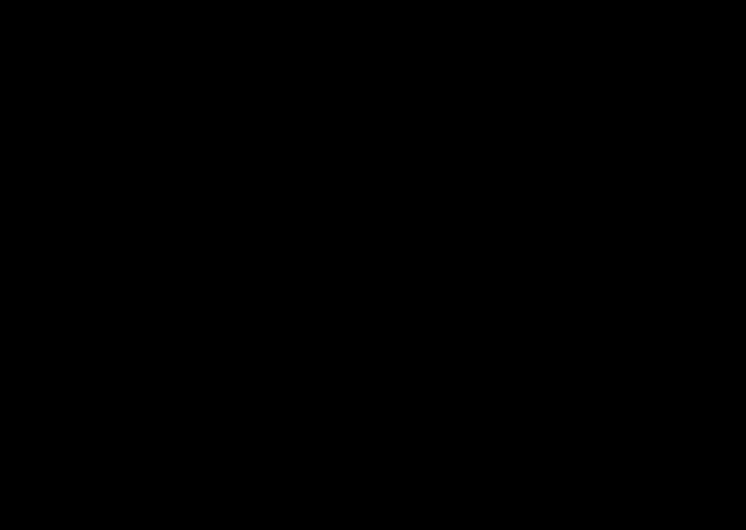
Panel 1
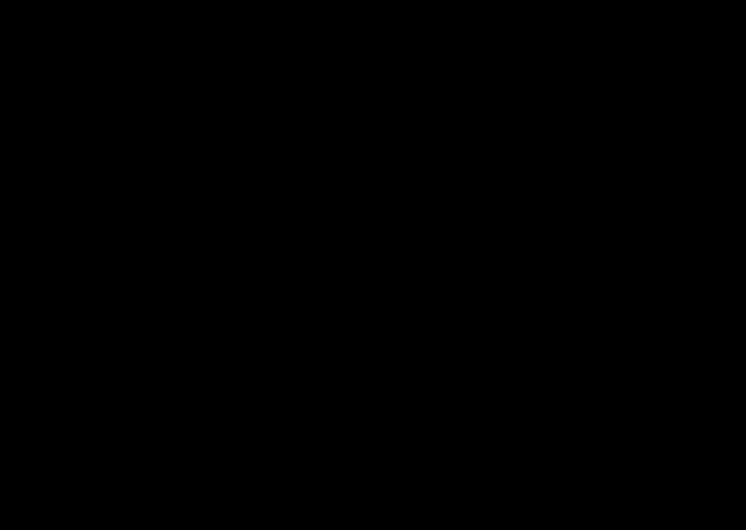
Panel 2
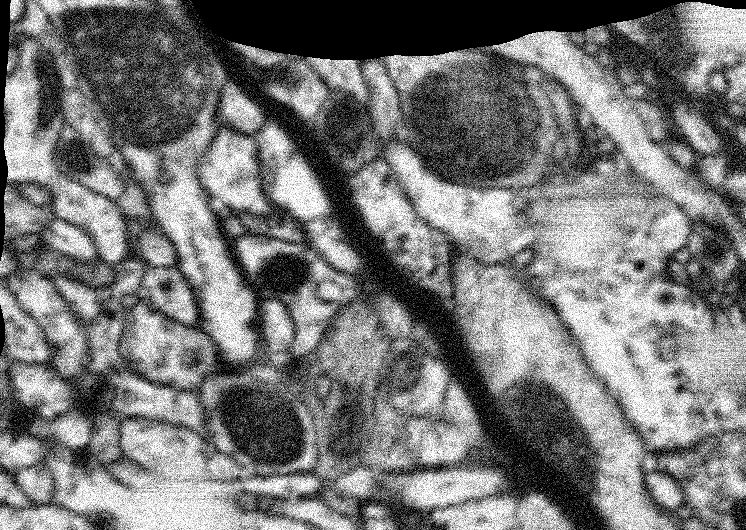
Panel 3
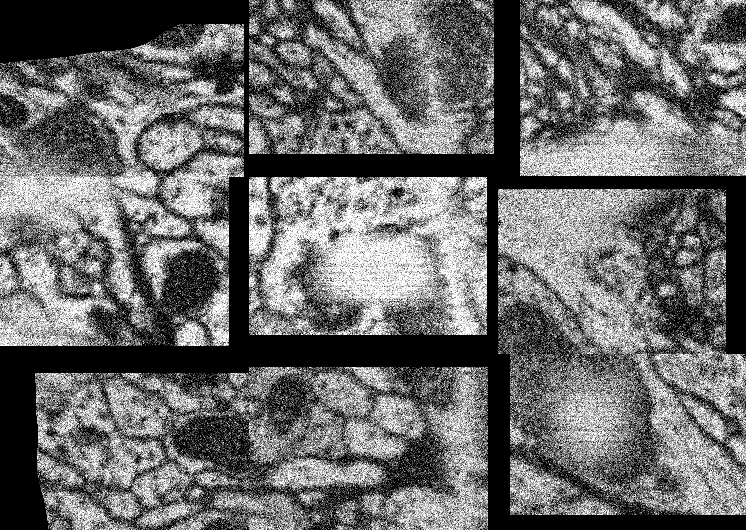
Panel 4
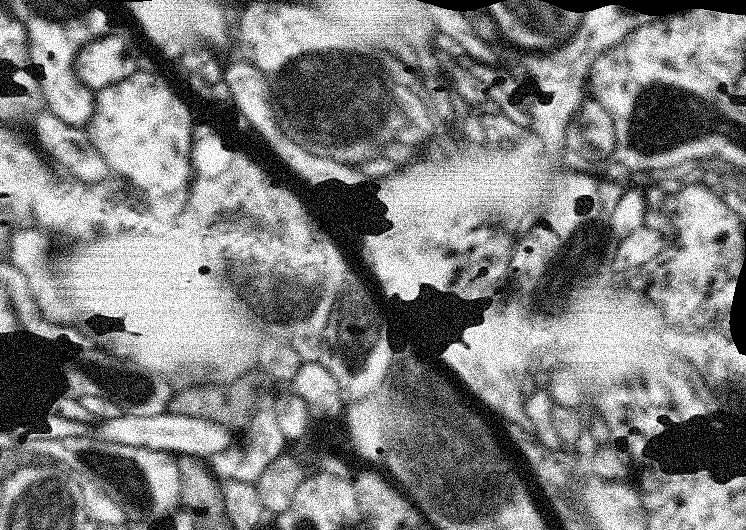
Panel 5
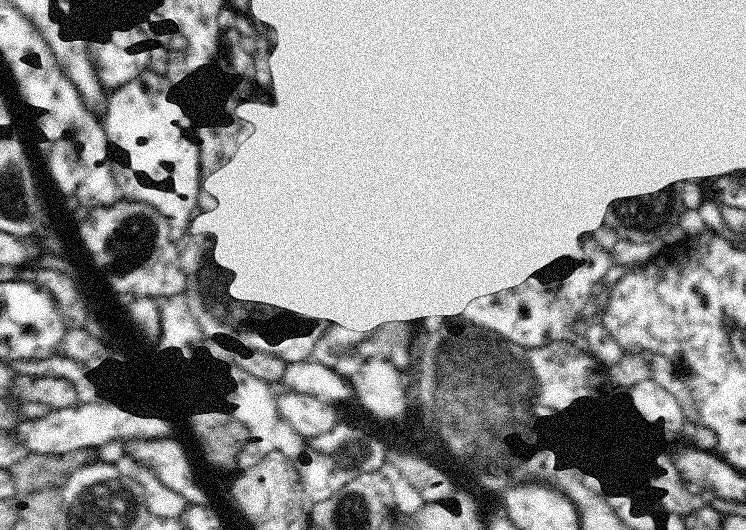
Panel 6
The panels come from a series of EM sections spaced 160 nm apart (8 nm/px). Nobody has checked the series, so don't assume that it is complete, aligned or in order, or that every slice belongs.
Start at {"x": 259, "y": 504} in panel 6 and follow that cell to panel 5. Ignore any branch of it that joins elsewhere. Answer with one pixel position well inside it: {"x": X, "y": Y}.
{"x": 244, "y": 507}

